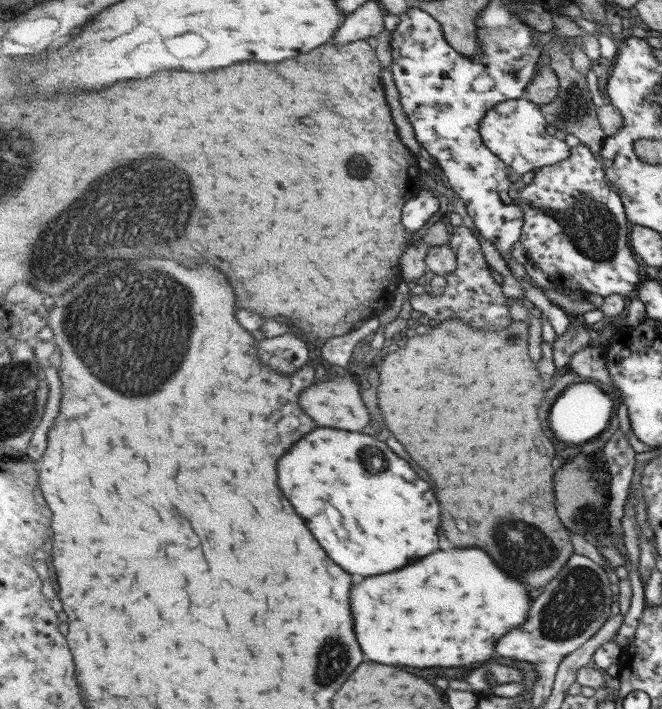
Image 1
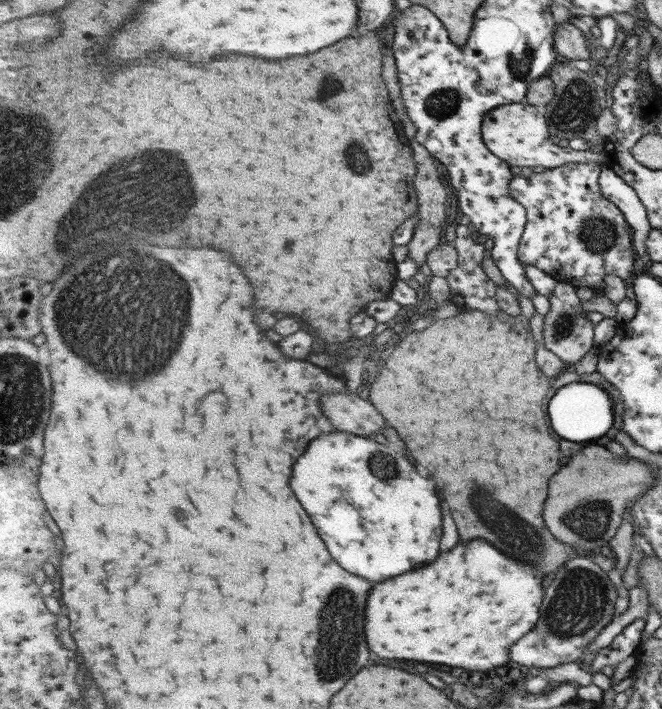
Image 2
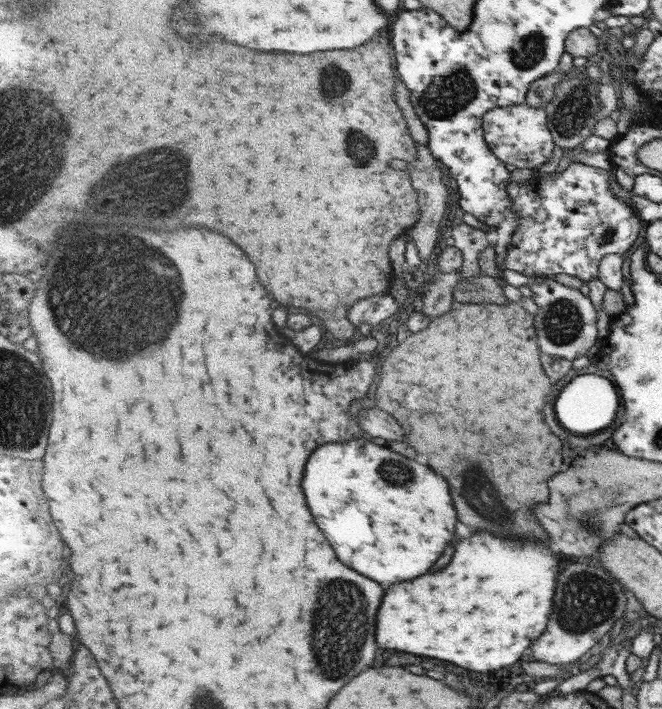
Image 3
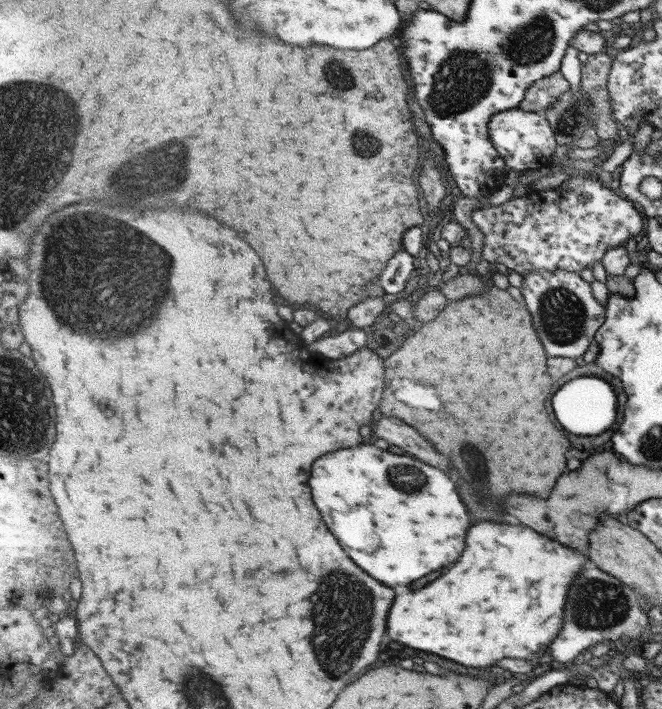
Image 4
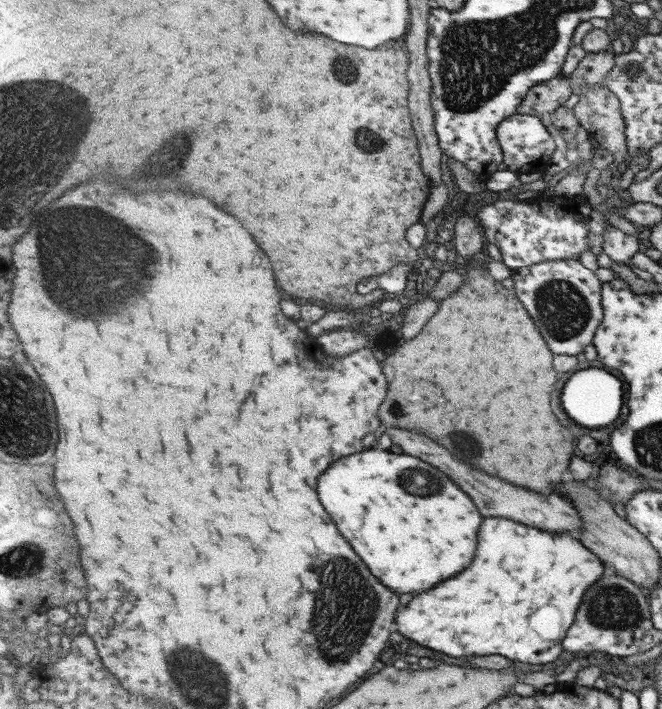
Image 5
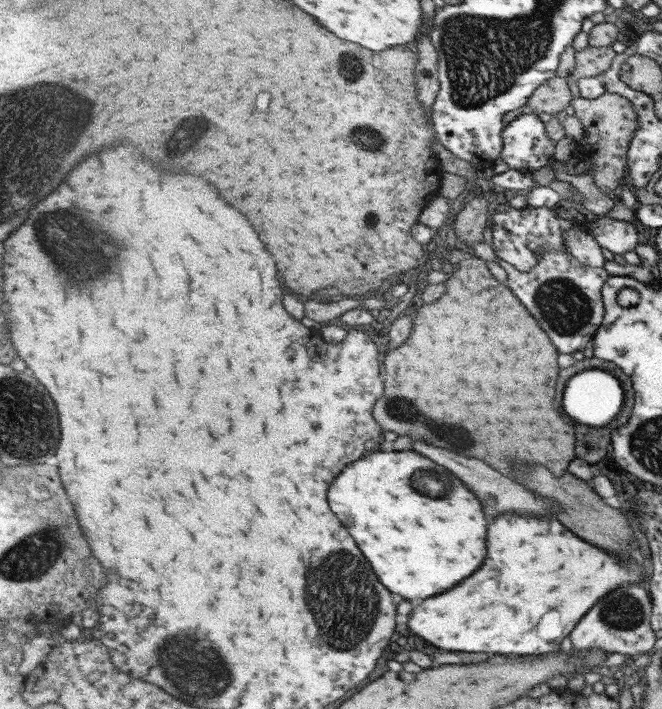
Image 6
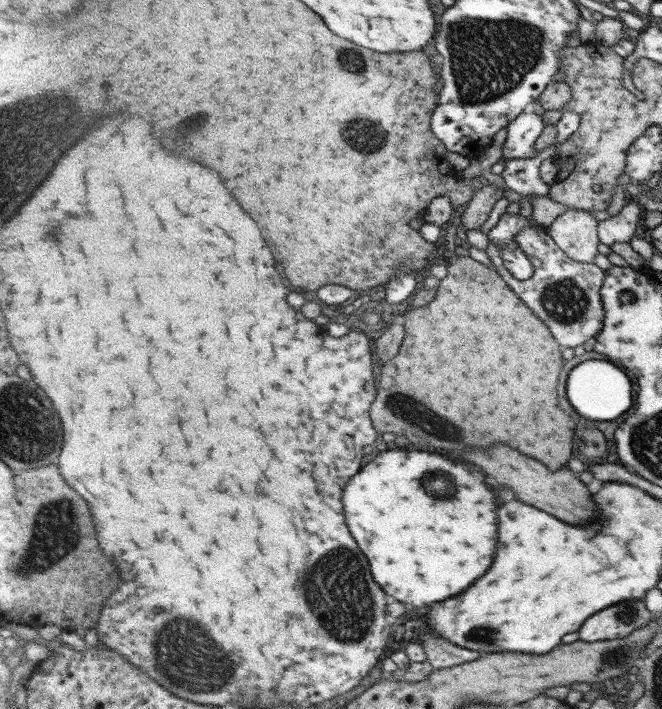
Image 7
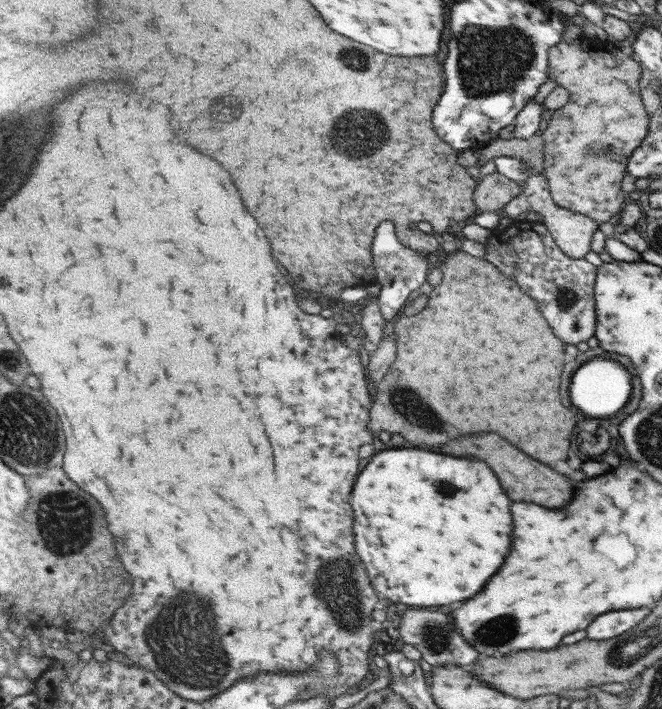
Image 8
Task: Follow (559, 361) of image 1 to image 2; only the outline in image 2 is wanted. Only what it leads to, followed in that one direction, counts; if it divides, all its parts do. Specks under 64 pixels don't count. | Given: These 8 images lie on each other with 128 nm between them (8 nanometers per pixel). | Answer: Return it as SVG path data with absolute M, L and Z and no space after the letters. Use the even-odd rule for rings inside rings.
M558 282L552 294L548 296L550 311L543 319L543 349L547 353L557 355L565 364L579 362L591 352L595 344L595 325L583 314L583 304L575 289L566 282Z

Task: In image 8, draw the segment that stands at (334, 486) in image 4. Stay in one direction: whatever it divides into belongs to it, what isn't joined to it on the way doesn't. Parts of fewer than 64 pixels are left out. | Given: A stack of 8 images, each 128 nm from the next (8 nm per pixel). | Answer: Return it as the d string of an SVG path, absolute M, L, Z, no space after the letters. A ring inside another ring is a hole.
M391 448L391 450L383 450L359 474L359 480L355 484L355 496L351 496L351 504L355 508L355 530L353 530L353 534L355 534L355 550L357 550L359 558L365 562L365 570L367 570L367 576L371 580L373 590L383 594L392 601L389 603L398 602L409 604L409 607L427 607L449 606L449 604L455 604L455 602L465 602L465 600L477 596L487 586L487 582L503 566L503 556L507 560L507 556L511 552L511 534L515 530L513 516L511 516L511 500L505 494L505 490L501 488L501 482L495 476L495 472L491 474L491 468L483 460L455 458L455 456L445 456L445 454L437 454L437 452L429 452L429 450L419 450L419 448L397 448L397 450Z

